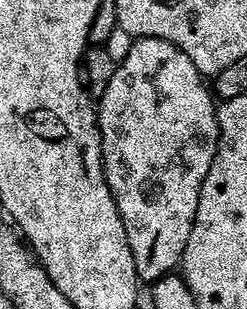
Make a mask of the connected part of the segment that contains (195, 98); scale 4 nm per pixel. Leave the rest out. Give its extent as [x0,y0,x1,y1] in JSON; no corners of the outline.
[98,38,220,284]

